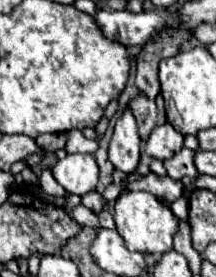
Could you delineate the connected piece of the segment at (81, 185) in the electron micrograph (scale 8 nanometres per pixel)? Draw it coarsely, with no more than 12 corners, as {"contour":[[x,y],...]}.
{"contour":[[67,155],[51,173],[71,195],[95,189],[93,155]]}

